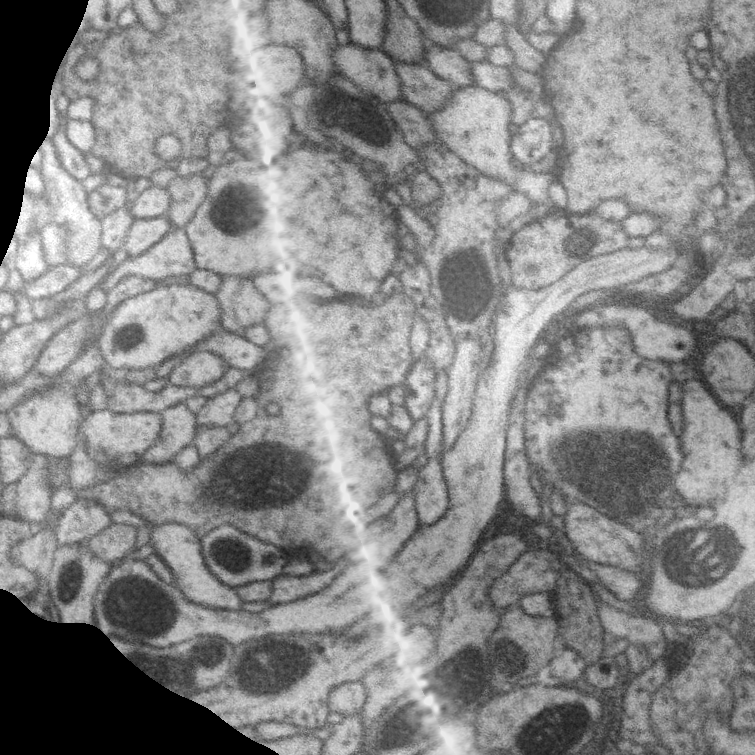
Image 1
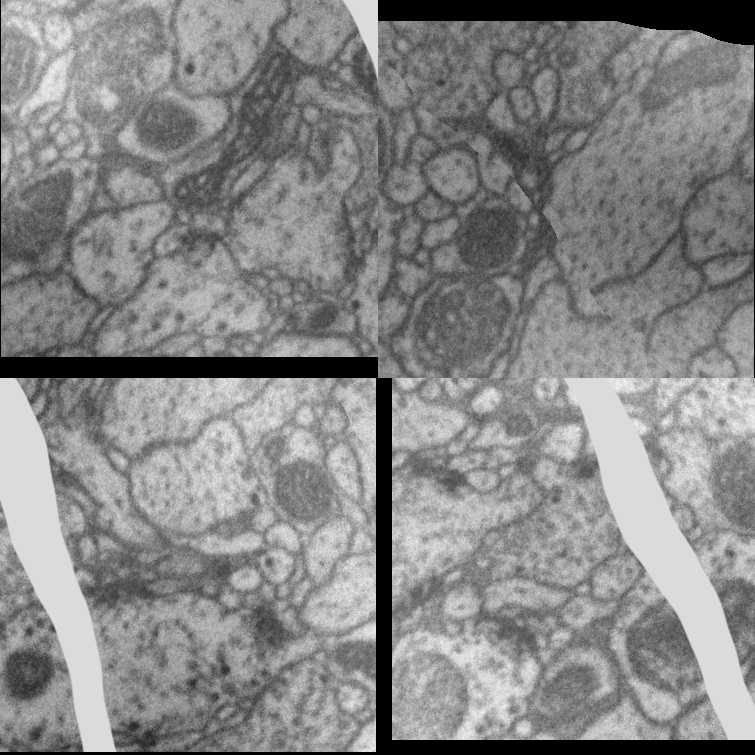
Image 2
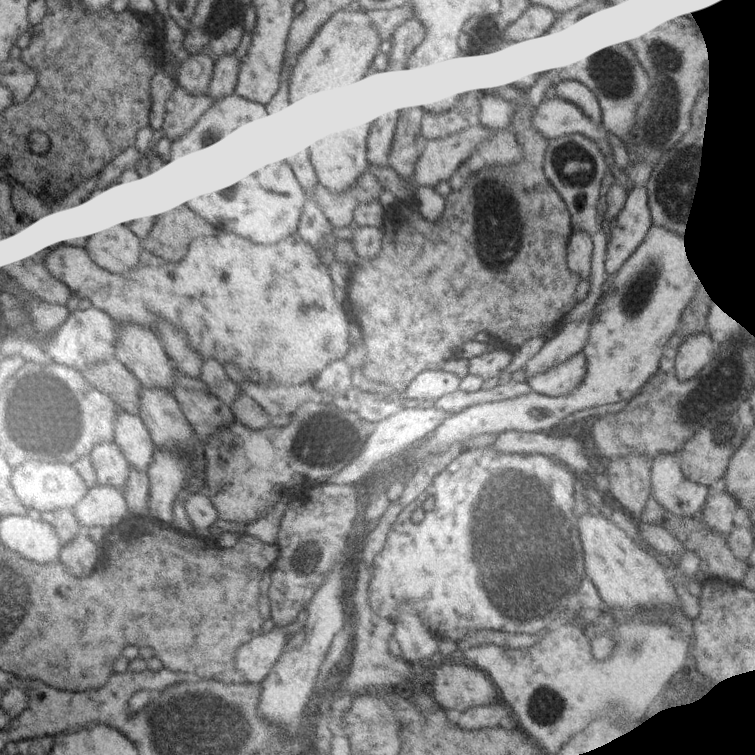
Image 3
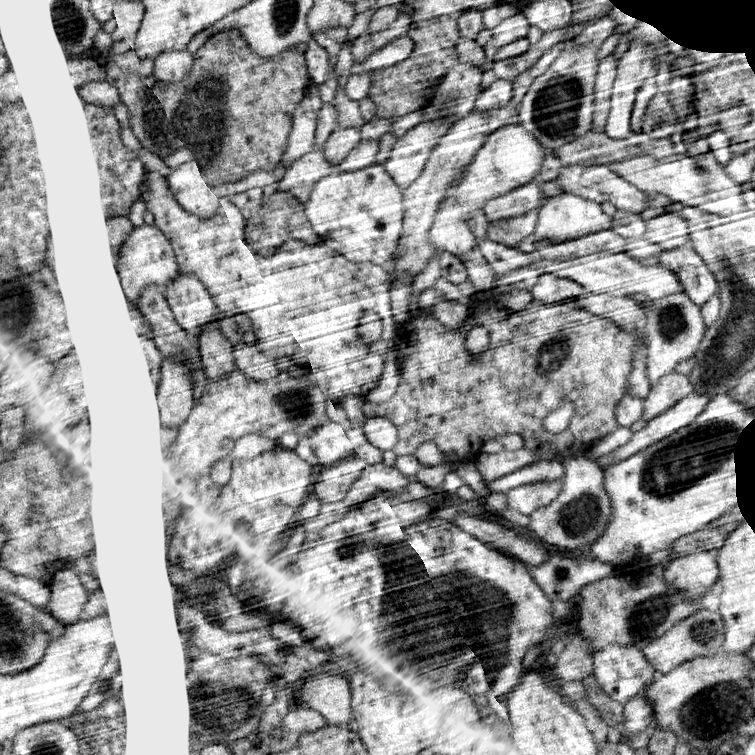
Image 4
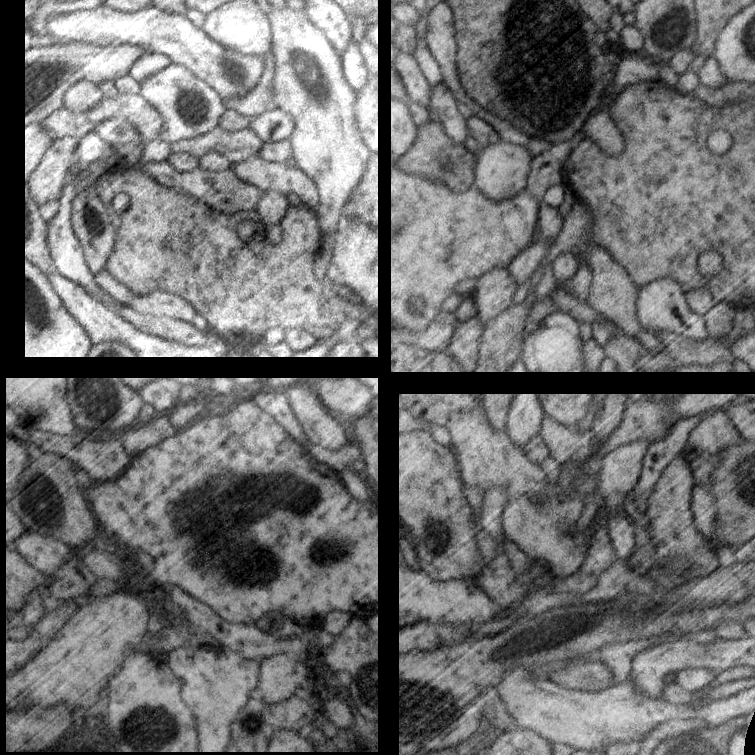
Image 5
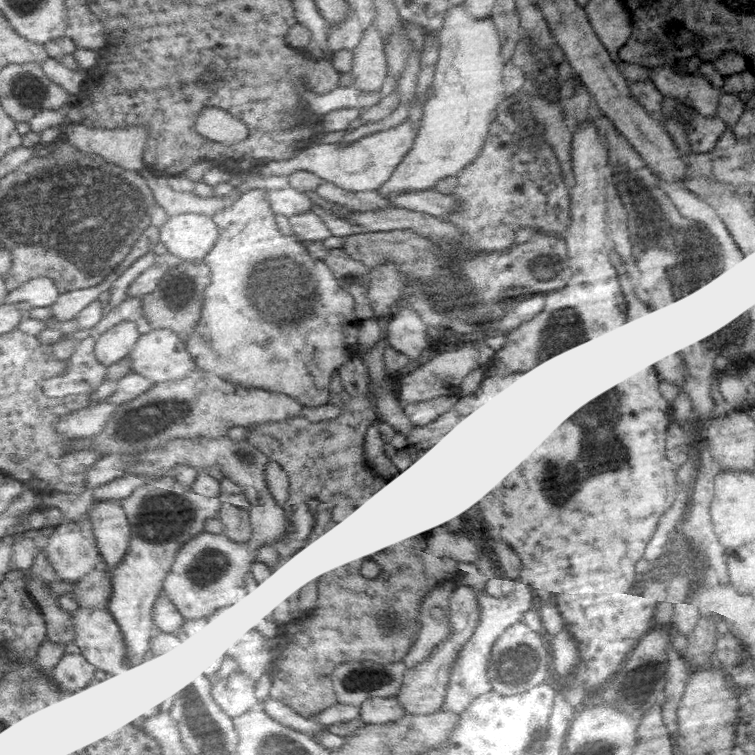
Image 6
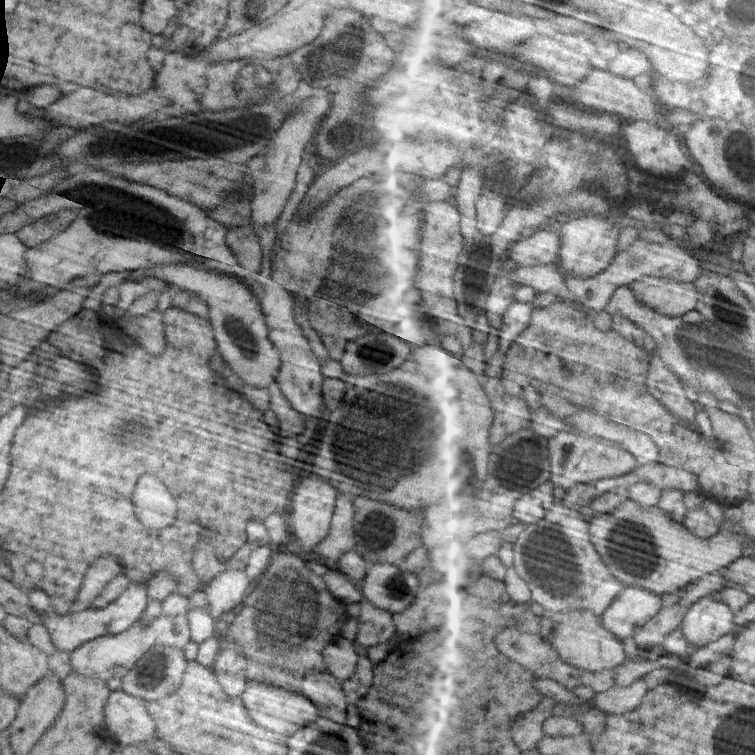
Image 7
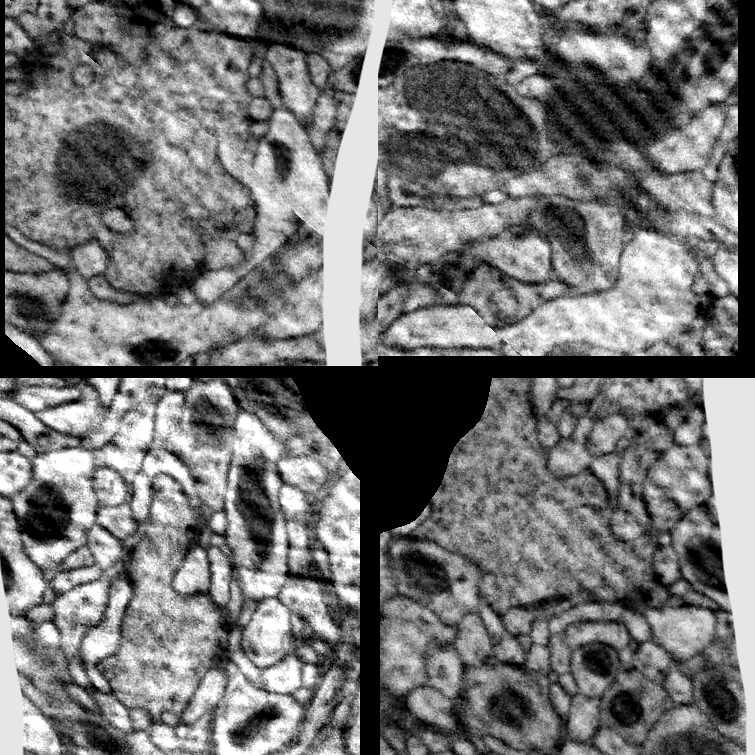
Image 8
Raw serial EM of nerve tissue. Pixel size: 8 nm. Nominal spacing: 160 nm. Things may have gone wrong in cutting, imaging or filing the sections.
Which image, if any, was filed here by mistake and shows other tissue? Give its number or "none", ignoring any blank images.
2

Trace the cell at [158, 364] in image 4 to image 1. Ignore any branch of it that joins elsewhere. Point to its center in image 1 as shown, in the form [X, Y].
[448, 63]

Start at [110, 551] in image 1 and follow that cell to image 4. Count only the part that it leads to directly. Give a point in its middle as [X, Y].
[669, 231]

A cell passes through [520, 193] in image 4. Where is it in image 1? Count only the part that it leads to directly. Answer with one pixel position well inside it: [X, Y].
[199, 368]

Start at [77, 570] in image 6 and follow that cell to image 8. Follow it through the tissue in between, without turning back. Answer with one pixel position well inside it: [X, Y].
[678, 483]

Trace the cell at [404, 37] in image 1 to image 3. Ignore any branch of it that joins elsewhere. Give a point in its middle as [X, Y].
[115, 380]

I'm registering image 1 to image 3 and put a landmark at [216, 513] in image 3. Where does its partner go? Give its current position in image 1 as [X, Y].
[540, 149]

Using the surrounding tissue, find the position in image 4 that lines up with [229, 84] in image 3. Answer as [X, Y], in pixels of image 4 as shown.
[386, 149]

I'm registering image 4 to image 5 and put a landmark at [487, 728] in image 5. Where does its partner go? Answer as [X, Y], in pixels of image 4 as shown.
[88, 728]

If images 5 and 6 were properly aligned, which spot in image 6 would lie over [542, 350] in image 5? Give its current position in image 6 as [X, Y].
[348, 172]

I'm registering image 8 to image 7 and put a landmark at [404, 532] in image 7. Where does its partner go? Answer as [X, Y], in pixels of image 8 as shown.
[636, 686]

